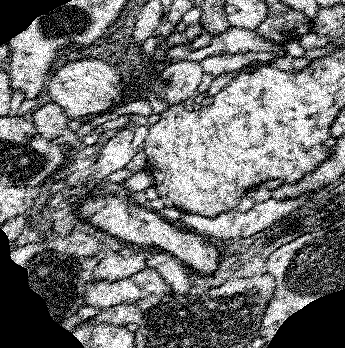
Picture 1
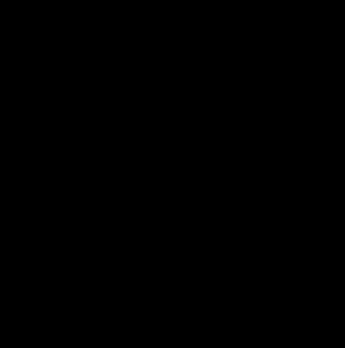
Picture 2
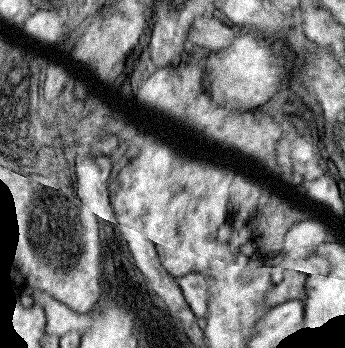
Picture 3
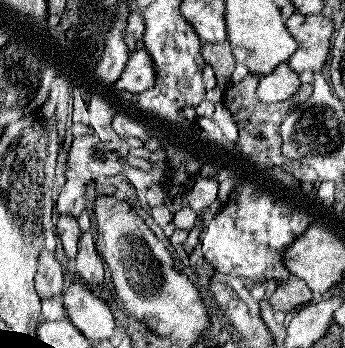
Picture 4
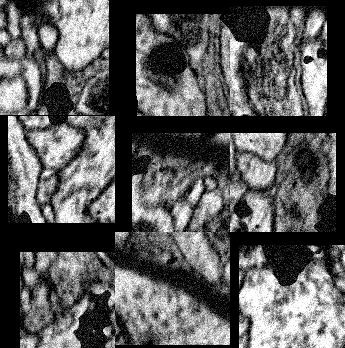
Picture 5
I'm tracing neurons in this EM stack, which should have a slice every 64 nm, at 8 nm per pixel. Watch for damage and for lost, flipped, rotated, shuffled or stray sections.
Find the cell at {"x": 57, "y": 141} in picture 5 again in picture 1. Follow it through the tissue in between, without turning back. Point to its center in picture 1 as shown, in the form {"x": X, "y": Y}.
{"x": 343, "y": 121}

